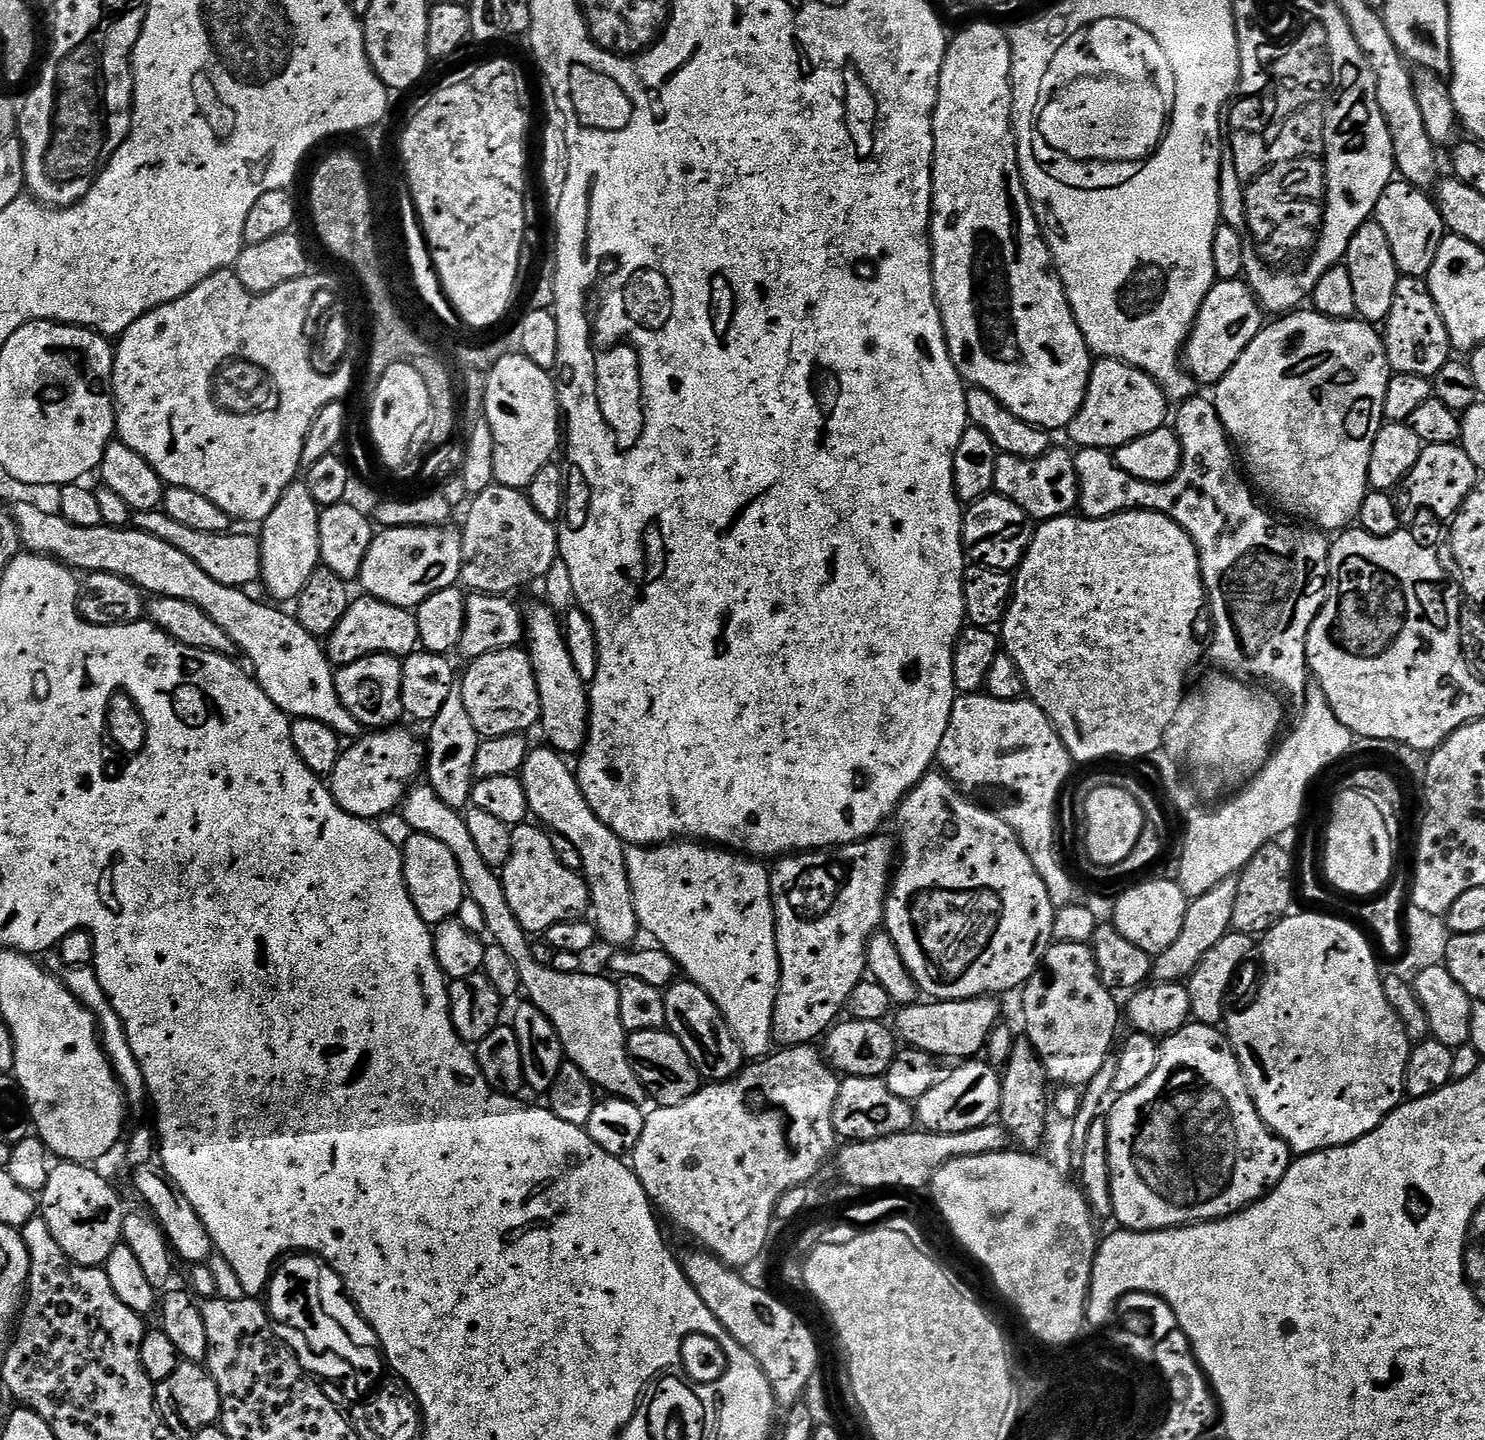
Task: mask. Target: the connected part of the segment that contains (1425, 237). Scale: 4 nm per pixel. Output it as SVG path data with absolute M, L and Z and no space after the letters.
M1403 178L1393 179L1386 186L1382 198L1378 198L1374 220L1382 226L1382 230L1386 230L1396 269L1406 276L1427 277L1430 266L1434 266L1438 246L1446 235L1444 220L1440 217L1435 199L1425 189L1415 188Z

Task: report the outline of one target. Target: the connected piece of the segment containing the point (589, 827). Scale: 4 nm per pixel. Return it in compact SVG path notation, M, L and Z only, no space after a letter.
M551 746L533 747L524 763L522 779L529 813L545 829L566 838L581 855L582 875L588 883L590 916L601 941L612 946L628 946L641 931L640 919L634 910L634 894L626 870L626 845L624 841L590 810L590 802L580 789L573 765L568 765L563 755Z

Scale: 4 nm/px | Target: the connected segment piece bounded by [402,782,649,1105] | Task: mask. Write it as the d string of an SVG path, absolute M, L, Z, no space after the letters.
M420 782L409 788L402 805L402 815L406 822L410 822L413 833L442 842L442 846L446 846L446 850L454 854L462 870L467 899L478 902L478 907L486 918L486 933L491 943L502 946L502 950L510 954L514 966L518 966L523 995L528 995L525 997L532 1005L542 1010L546 1018L550 1018L564 1047L565 1057L574 1066L578 1066L601 1093L612 1098L629 1100L631 1104L643 1105L649 1099L649 1094L642 1086L632 1061L628 1059L628 1036L618 1014L616 984L607 975L587 976L587 971L584 970L562 974L547 963L536 964L536 956L528 945L529 933L524 931L518 918L514 918L510 902L506 902L503 879L498 875L497 869L490 867L482 854L478 854L463 815L457 809L446 806L446 802L442 802L442 798L434 794L428 783Z

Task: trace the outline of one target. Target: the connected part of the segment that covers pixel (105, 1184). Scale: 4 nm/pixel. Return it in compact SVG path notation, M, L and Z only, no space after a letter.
M53 1163L50 1179L46 1182L43 1192L38 1196L38 1208L46 1226L50 1226L50 1234L54 1234L54 1242L62 1246L62 1250L76 1264L87 1268L99 1268L114 1254L114 1250L122 1243L124 1234L124 1217L126 1207L120 1201L116 1188L95 1167L87 1163Z

